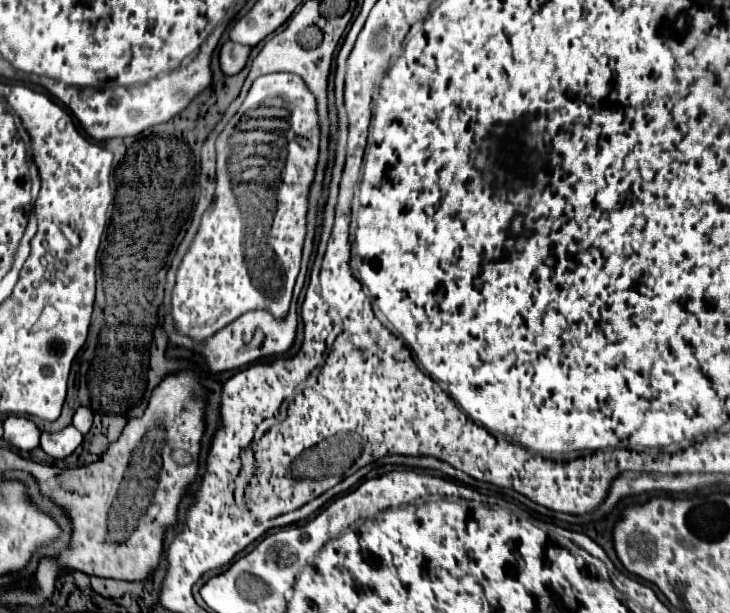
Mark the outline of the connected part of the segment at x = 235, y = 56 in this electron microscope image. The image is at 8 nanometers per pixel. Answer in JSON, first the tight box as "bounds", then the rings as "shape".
{"bounds":[220,40,252,74],"shape":[[[228,40],[220,50],[220,66],[224,74],[238,74],[246,66],[250,50],[252,50],[250,46]]]}

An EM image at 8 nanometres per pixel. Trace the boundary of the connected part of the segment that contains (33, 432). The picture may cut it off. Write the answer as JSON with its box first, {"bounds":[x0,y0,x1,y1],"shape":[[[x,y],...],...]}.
{"bounds":[4,416,40,450],"shape":[[[8,416],[4,420],[4,440],[20,450],[32,450],[40,444],[40,430],[24,416]]]}

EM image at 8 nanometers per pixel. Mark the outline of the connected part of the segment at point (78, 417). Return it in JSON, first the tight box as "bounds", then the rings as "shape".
{"bounds":[72,406,94,434],"shape":[[[80,406],[80,408],[76,410],[76,414],[74,414],[72,424],[74,424],[82,434],[88,434],[88,430],[90,430],[90,426],[92,426],[92,420],[94,420],[92,410],[86,408],[86,406]]]}

